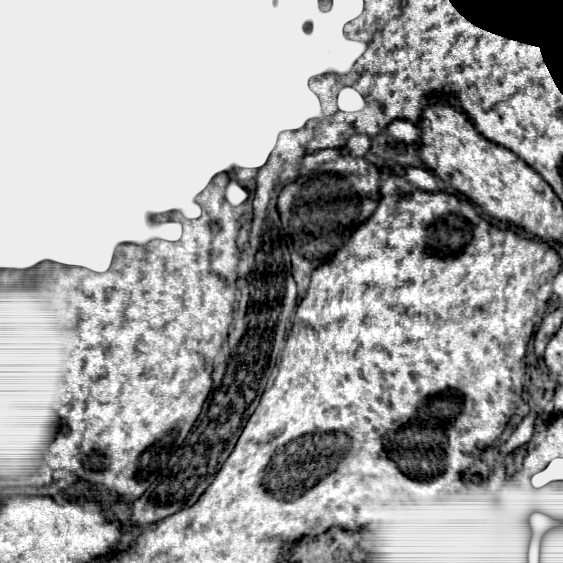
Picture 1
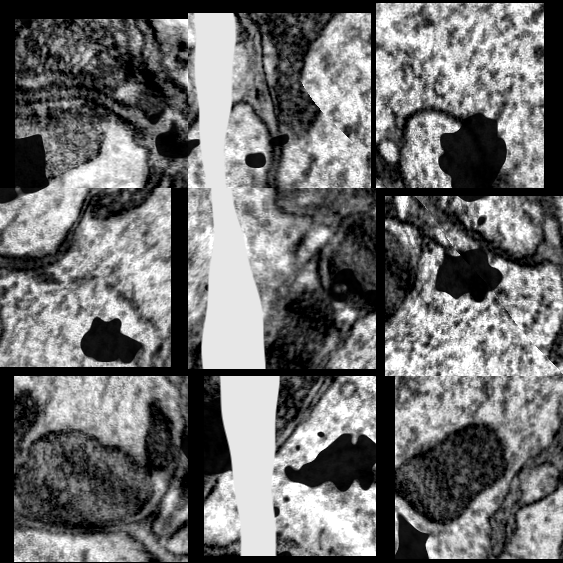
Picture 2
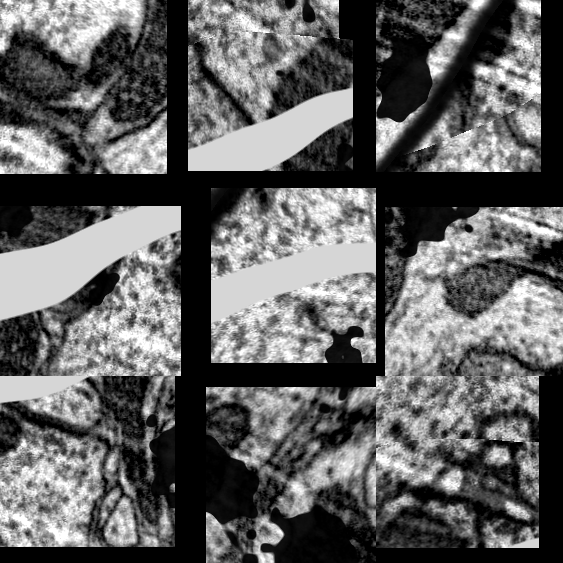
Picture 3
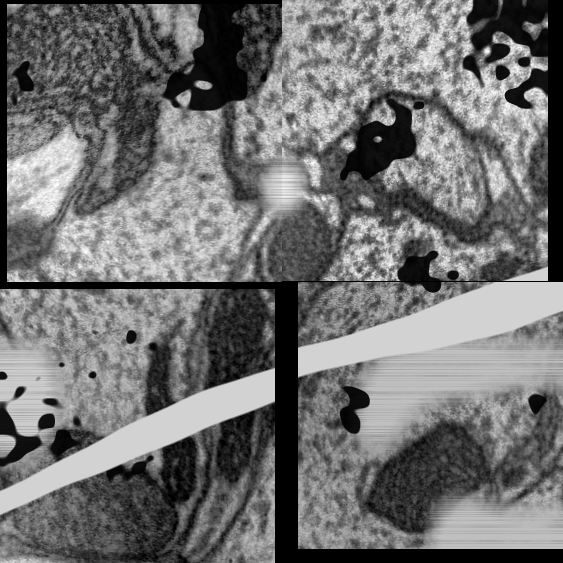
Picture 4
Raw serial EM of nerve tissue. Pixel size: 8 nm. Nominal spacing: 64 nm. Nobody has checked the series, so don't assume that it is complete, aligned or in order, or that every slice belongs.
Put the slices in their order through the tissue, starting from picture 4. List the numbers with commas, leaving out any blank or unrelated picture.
4, 2, 3, 1

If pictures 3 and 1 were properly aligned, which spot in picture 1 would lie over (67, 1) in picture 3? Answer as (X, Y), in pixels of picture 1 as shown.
(138, 397)

